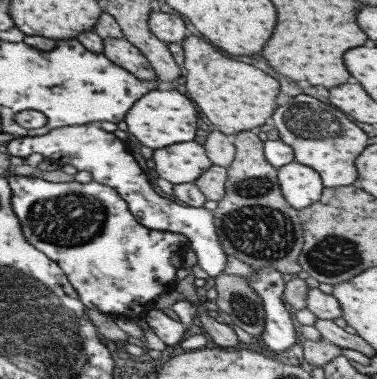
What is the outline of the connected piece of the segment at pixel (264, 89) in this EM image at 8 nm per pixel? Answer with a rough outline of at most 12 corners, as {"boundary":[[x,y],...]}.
{"boundary":[[184,37],[183,85],[228,136],[272,117],[279,85]]}

